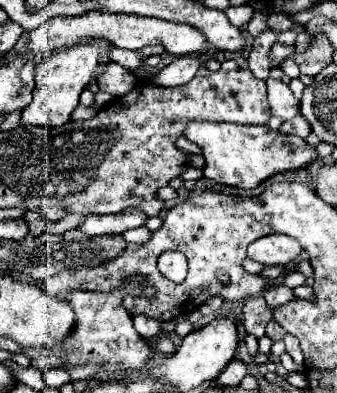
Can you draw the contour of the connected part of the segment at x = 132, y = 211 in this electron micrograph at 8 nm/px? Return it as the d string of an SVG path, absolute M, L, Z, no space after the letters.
M127 208L119 214L105 214L105 216L85 216L85 222L79 229L85 234L123 234L125 230L143 226L147 216L139 208Z

